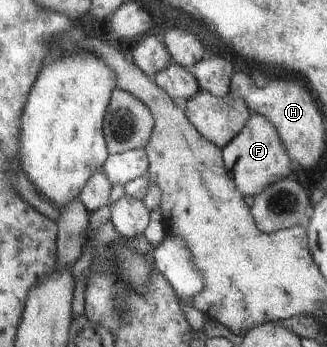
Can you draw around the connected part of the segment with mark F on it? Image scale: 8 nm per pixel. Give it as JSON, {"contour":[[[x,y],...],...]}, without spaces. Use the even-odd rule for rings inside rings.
{"contour":[[[251,114],[244,130],[222,150],[226,169],[232,172],[233,180],[244,197],[262,194],[272,184],[281,182],[284,178],[289,178],[294,174],[291,155],[288,154],[279,131],[268,118],[260,114]]]}

